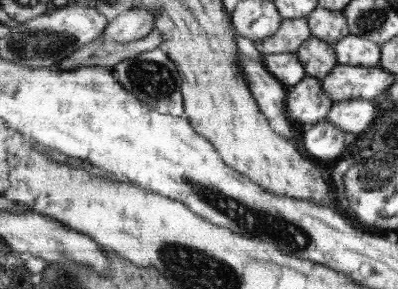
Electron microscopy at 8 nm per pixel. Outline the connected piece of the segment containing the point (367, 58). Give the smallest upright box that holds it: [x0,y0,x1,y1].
[333,34,382,68]

